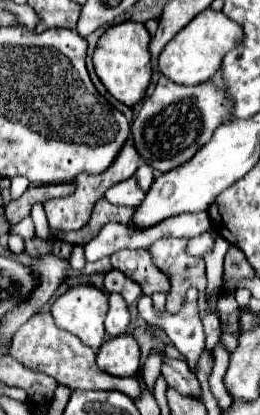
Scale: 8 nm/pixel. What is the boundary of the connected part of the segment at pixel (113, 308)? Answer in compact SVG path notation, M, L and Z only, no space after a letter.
M110 293L108 295L108 315L106 315L106 333L108 337L116 337L126 333L126 327L130 323L130 311L122 295Z

